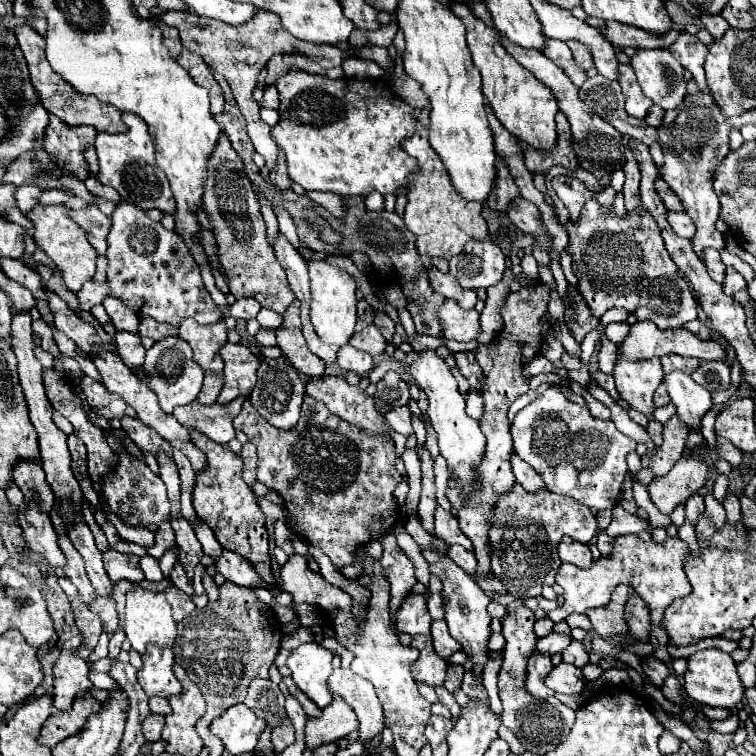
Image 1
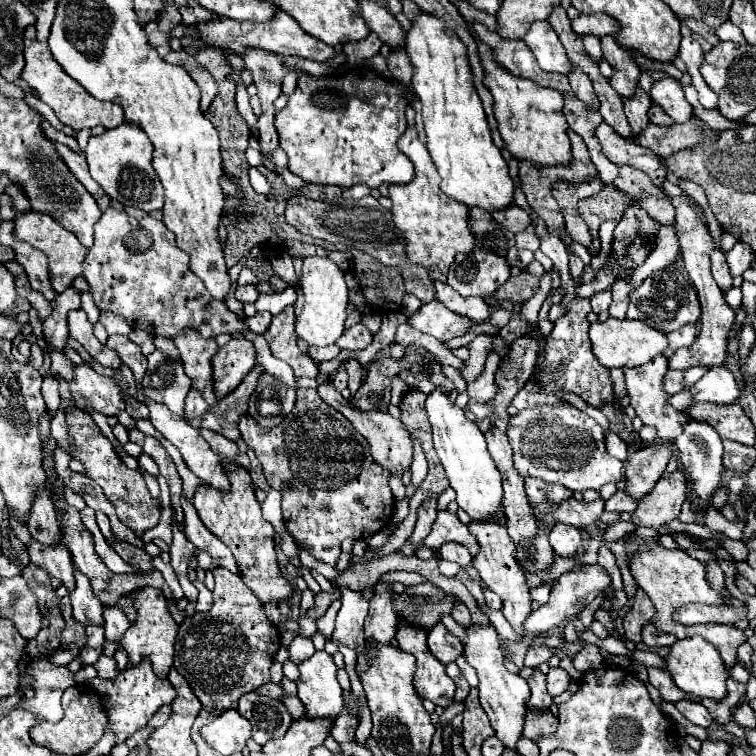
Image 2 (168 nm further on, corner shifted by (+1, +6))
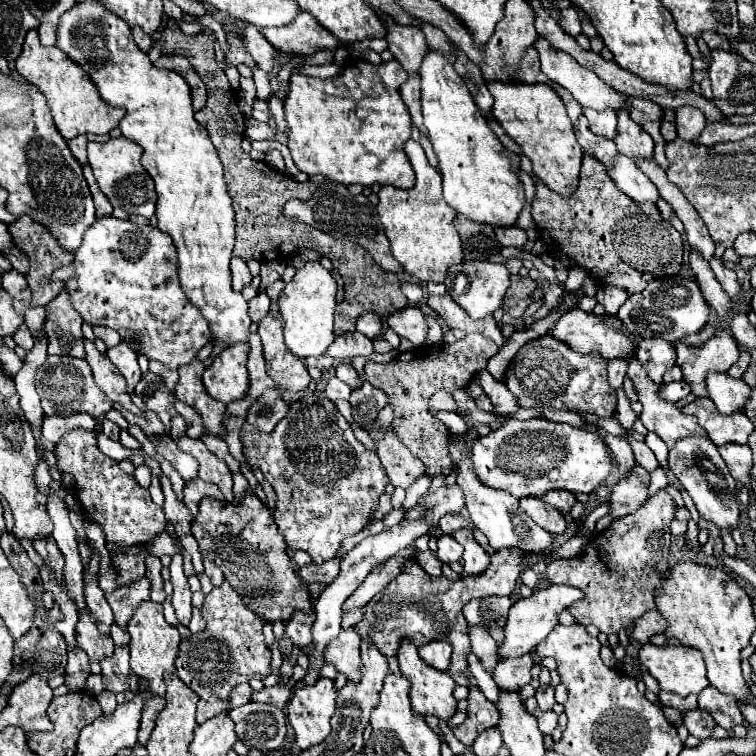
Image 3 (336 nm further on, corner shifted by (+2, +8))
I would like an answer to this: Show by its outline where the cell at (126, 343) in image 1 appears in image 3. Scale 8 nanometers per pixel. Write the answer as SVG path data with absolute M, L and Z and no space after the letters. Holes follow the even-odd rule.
M120 342L120 346L108 348L108 358L110 358L110 362L120 370L120 374L126 378L126 382L128 382L128 392L132 394L134 388L136 388L136 384L138 384L140 378L142 378L136 352L132 350L130 344Z

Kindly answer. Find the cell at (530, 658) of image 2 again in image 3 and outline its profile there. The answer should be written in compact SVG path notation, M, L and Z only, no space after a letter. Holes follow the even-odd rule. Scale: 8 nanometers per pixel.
M518 656L518 658L506 658L498 662L494 670L494 682L498 690L520 690L524 684L530 682L530 668L534 666L532 656Z

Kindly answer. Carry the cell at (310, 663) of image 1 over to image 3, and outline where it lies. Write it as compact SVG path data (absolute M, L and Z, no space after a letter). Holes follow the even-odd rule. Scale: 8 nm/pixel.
M318 678L312 686L296 688L288 704L288 722L296 732L296 746L308 750L330 734L330 718L336 710L334 682Z

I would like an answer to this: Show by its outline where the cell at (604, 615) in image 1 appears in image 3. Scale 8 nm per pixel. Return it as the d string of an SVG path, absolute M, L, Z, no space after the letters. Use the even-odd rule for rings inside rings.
M658 610L646 612L640 620L636 620L636 626L632 630L632 638L640 644L650 644L650 638L656 634L662 634L666 630L664 616Z

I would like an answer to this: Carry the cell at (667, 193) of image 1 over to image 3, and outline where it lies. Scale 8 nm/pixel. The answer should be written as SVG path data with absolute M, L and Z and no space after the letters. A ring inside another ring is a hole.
M580 116L580 118L576 120L574 132L576 132L576 138L578 138L580 146L584 148L584 152L590 154L590 156L594 156L598 162L602 162L602 164L608 168L610 158L618 154L614 142L604 140L604 138L600 138L600 136L592 134L592 130L588 128L588 120L586 120L584 116Z

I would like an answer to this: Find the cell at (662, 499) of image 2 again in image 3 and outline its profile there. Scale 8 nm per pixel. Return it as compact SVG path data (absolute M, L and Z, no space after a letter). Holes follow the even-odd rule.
M660 490L648 498L638 512L612 520L604 532L586 544L582 554L548 564L546 580L550 584L566 584L584 592L584 600L568 608L578 624L594 624L608 636L620 630L630 632L644 612L656 608L656 590L670 574L670 522L674 520L674 512L674 500L666 490Z

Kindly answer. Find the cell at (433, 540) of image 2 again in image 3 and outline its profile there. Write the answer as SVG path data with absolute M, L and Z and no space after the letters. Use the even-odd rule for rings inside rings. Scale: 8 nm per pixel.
M458 530L452 534L462 546L464 546L464 572L468 576L484 574L484 570L490 566L490 556L484 552L484 548L474 540L470 530Z

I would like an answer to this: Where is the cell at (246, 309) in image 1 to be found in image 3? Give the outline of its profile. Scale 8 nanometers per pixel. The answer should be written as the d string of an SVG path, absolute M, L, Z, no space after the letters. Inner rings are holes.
M232 258L230 270L232 270L232 288L234 288L236 292L240 292L246 284L252 282L252 274L250 274L250 270L248 270L248 266L246 266L244 260Z

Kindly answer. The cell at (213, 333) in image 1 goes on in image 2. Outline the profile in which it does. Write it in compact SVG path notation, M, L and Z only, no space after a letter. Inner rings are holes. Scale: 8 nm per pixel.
M185 328L185 332L181 332L181 336L173 338L173 342L185 364L185 374L193 380L193 388L201 390L207 404L213 406L217 402L217 396L213 392L211 358L219 348L217 342L197 336L197 332L193 332L191 328Z

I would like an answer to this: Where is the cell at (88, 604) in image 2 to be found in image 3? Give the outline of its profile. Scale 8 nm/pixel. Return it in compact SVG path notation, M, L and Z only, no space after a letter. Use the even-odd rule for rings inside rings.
M92 612L80 616L76 626L76 642L94 662L100 662L100 658L108 658L108 654L112 654L114 650L112 638L98 630Z

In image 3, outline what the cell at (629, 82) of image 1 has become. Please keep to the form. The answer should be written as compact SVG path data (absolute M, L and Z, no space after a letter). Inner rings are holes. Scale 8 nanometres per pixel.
M624 110L618 112L618 134L614 142L616 142L618 152L632 158L634 162L654 160L652 138L642 130L640 124L636 124L628 114L624 114Z

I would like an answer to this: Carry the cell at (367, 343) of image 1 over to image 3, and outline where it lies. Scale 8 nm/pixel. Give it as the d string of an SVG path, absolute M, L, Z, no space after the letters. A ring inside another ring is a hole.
M352 332L352 334L342 334L338 336L332 346L326 350L328 356L332 356L338 362L346 362L354 356L370 356L374 352L372 348L372 340L368 340L364 334L360 332Z

